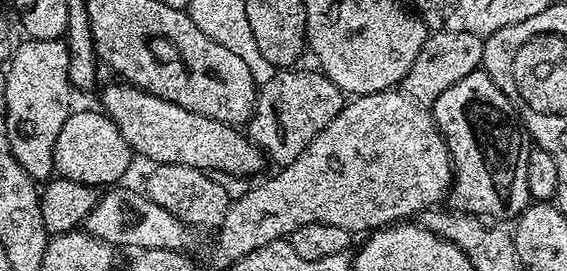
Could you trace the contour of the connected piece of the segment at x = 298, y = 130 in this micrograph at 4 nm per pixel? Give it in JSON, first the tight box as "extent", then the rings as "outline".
{"extent":[246,70,346,166],"outline":[[[280,70],[265,84],[259,85],[256,94],[256,107],[246,125],[246,135],[252,143],[259,146],[261,152],[276,166],[294,162],[306,146],[338,114],[346,103],[343,90],[334,84],[320,70],[314,72],[296,72],[300,70]]]}

